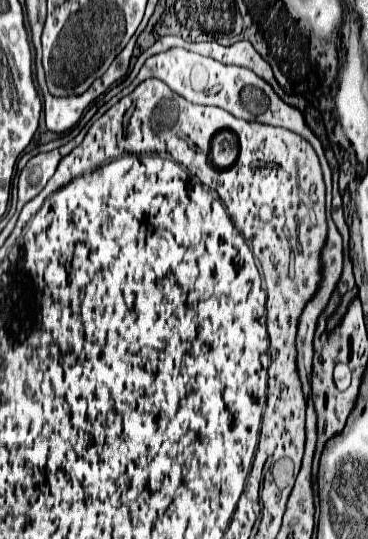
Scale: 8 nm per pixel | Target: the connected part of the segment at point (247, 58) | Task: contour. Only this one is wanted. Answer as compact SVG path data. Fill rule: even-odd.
M167 37L163 39L165 47L173 47L173 45L183 45L187 49L193 49L193 51L199 51L203 55L209 55L225 65L239 65L239 67L247 67L251 69L253 73L257 73L261 79L265 79L273 89L277 89L277 81L271 73L271 67L261 59L261 55L253 49L253 45L249 41L237 41L229 47L223 47L215 41L211 43L183 43L181 39L177 37Z

